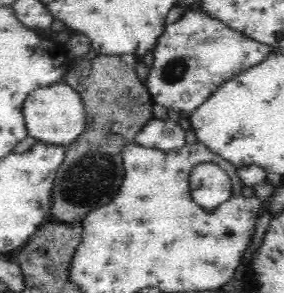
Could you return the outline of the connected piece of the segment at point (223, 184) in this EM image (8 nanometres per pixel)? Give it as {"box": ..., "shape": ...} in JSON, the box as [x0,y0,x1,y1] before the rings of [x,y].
{"box":[190,162,232,212],"shape":[[[212,162],[196,164],[190,172],[192,199],[207,212],[213,212],[223,204],[232,193],[230,176]]]}

